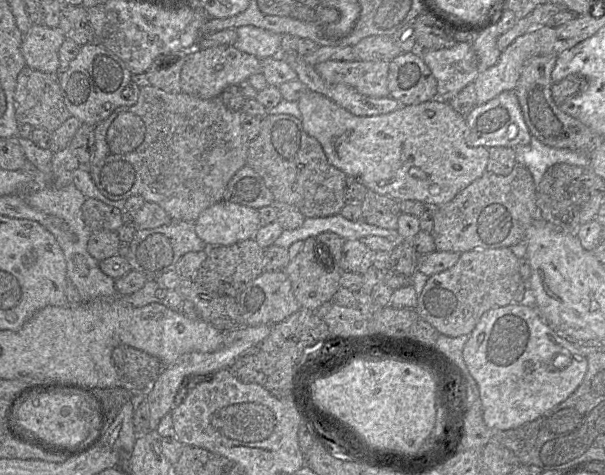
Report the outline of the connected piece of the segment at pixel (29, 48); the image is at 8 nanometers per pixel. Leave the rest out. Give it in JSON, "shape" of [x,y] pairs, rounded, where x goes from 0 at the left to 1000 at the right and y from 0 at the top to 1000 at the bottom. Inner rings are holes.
{"shape":[[[55,51],[40,72],[35,91],[43,139],[74,154],[98,156],[101,147],[96,109],[107,82],[98,59]]]}

